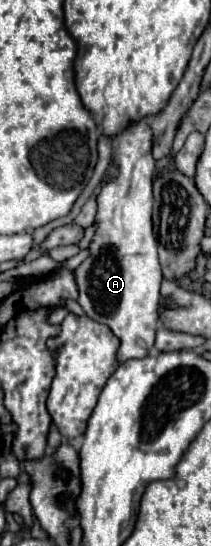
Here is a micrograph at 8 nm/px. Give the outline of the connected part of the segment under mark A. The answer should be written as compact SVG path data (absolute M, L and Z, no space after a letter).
M146 120L132 124L116 136L116 150L112 160L118 164L120 174L106 182L98 194L98 228L90 242L92 256L76 270L76 284L80 290L78 304L86 314L106 324L120 340L116 360L144 358L154 346L160 308L162 272L156 254L156 240L152 232L152 130Z

